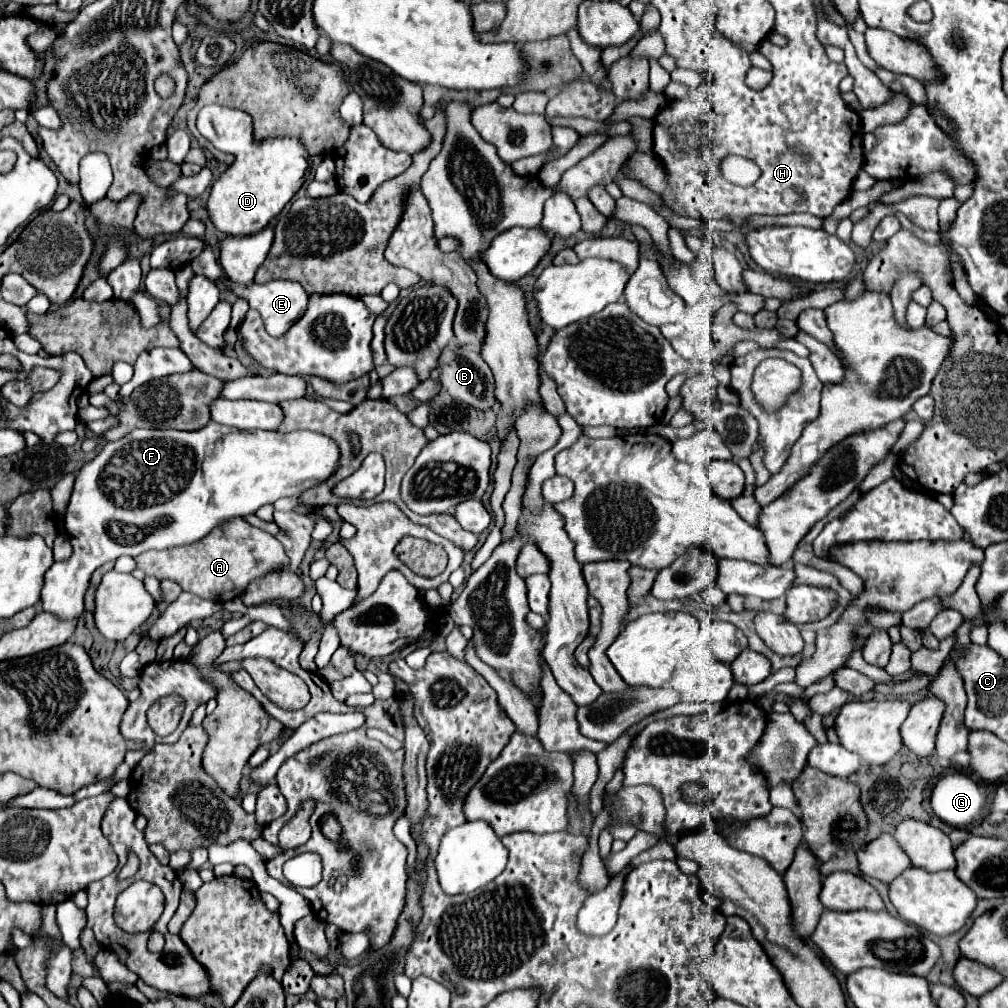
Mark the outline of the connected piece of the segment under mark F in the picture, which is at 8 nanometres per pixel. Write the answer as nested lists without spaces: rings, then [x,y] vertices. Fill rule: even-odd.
[[[214,422],[204,426],[204,428],[200,428],[200,430],[194,430],[194,432],[184,432],[184,430],[132,430],[128,436],[120,438],[118,442],[104,444],[102,450],[96,454],[96,458],[90,460],[88,464],[84,464],[82,470],[76,474],[74,492],[72,492],[70,504],[68,504],[68,510],[66,510],[66,516],[64,516],[64,528],[66,528],[66,534],[68,534],[68,538],[72,542],[74,554],[66,562],[56,562],[46,572],[46,584],[42,588],[42,610],[58,616],[60,620],[74,620],[74,618],[78,618],[84,612],[84,592],[86,592],[88,580],[90,580],[92,572],[98,566],[102,566],[104,562],[116,560],[118,556],[124,556],[124,554],[134,558],[134,556],[138,556],[142,552],[148,552],[148,550],[166,550],[166,548],[174,548],[174,546],[194,544],[200,538],[204,538],[210,530],[214,530],[220,524],[226,524],[232,518],[238,518],[238,516],[244,518],[248,514],[254,514],[264,504],[272,504],[274,500],[284,498],[284,496],[298,496],[300,490],[306,490],[310,486],[320,484],[322,480],[326,480],[334,472],[334,468],[338,464],[338,458],[340,458],[338,446],[328,436],[322,436],[322,434],[316,434],[316,432],[308,432],[308,430],[298,430],[298,432],[290,432],[290,434],[266,432],[266,430],[250,430],[250,432],[232,430],[232,432],[222,432],[222,426],[214,424]],[[210,442],[214,444],[214,450],[212,450],[212,454],[204,456],[204,448],[208,448]]]

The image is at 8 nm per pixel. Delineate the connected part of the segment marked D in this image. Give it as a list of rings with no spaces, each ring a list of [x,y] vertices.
[[[218,104],[204,106],[198,114],[198,132],[214,146],[236,156],[234,164],[212,184],[208,198],[210,222],[224,234],[248,236],[256,234],[276,218],[282,208],[292,200],[306,180],[308,152],[300,140],[274,138],[256,144],[252,138],[252,118],[242,110],[224,108]]]

